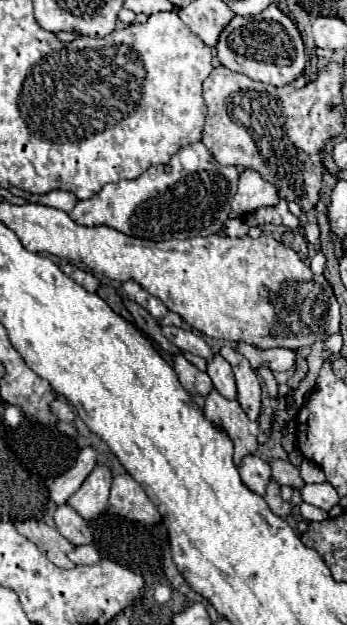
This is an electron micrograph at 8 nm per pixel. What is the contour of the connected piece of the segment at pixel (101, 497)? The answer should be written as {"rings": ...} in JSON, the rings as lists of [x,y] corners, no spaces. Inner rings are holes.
{"rings":[[[95,466],[85,478],[83,486],[67,500],[67,504],[85,520],[97,520],[107,510],[107,498],[111,488],[111,470]]]}

